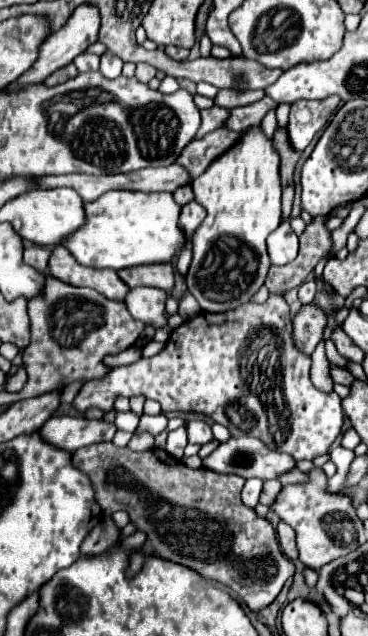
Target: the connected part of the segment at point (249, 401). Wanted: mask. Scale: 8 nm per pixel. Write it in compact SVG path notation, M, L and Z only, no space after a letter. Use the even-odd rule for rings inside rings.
M270 293L268 301L262 305L250 301L232 311L202 311L194 319L184 321L170 333L170 339L158 355L150 359L138 359L130 365L112 367L104 377L88 381L74 399L74 407L80 413L84 413L88 407L100 407L104 413L108 413L116 397L144 395L158 401L162 405L162 413L198 413L224 425L232 437L252 435L270 445L270 449L282 449L296 461L316 459L328 453L328 447L342 433L344 415L340 397L336 393L322 393L314 389L310 381L310 363L310 355L304 355L294 347L290 307L284 295Z

